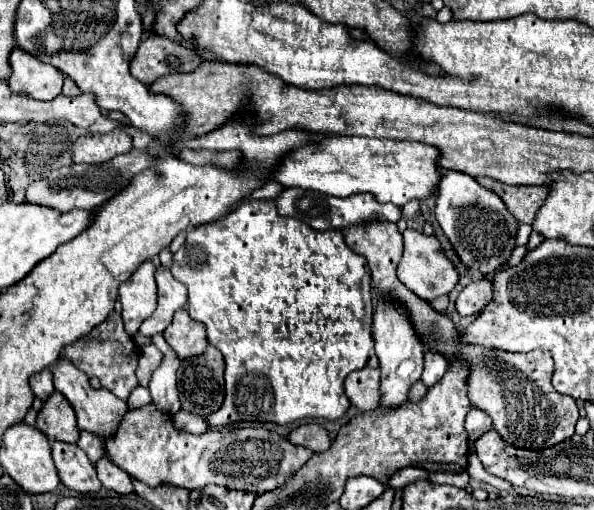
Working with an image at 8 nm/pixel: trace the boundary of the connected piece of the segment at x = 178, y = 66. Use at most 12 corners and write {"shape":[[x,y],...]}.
{"shape":[[162,36],[144,40],[130,62],[132,76],[152,84],[192,72],[190,48]]}

